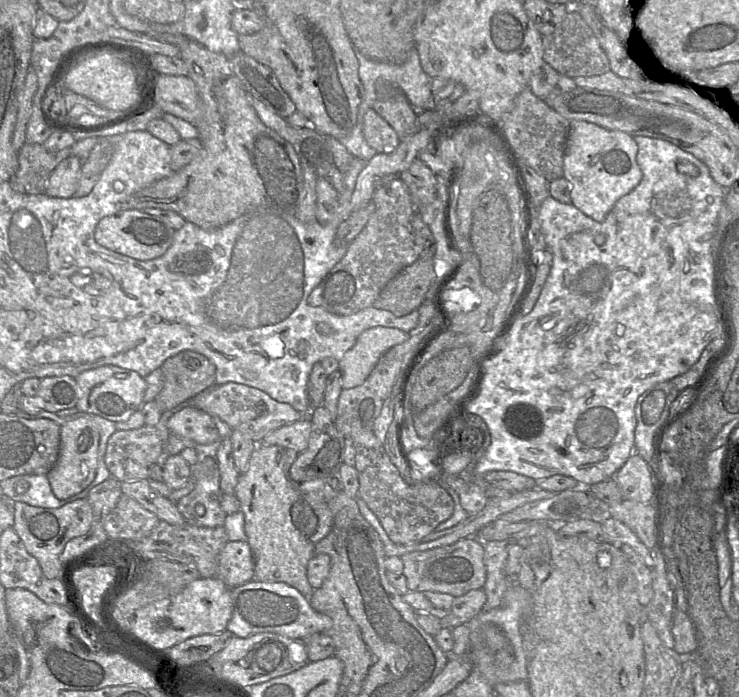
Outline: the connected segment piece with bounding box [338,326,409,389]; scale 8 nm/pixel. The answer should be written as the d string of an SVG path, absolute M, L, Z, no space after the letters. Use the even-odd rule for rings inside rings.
M376 326L364 330L338 361L341 388L350 389L363 384L380 357L408 338L409 333L396 328Z

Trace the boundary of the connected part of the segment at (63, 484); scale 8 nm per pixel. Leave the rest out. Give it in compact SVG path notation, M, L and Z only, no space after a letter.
M85 417L70 420L61 426L59 456L46 475L56 498L66 500L93 482L97 470L99 438L99 430Z

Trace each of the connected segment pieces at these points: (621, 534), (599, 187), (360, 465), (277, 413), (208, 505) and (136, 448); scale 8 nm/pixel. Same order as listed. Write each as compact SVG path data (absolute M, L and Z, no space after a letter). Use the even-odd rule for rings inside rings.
M607 516L602 521L604 541L620 547L623 544L629 545L649 568L653 567L653 550L648 549L638 536L624 523L612 516Z
M582 120L570 121L563 178L571 184L572 205L591 219L602 222L615 203L640 183L642 172L636 161L637 152L633 136L626 132L608 130Z
M373 431L356 432L351 440L355 449L354 467L358 473L359 496L376 515L393 543L419 540L452 516L454 501L448 491L436 480L417 483L404 480Z
M235 382L214 385L184 405L193 405L211 417L221 419L231 430L241 431L256 444L271 431L296 422L303 417L303 414L296 411L289 404L278 402L257 388Z
M207 457L204 461L197 462L190 466L190 476L195 480L193 490L182 497L177 503L176 507L180 514L185 518L186 523L198 527L220 527L224 526L227 514L221 509L220 506L220 473L215 459ZM197 504L202 504L205 507L205 514L197 516L194 507Z
M155 426L115 431L104 455L111 477L119 482L149 479L148 468L156 463L164 444Z

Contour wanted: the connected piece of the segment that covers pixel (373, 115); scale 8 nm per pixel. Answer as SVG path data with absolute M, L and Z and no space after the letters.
M373 109L364 115L363 135L367 144L379 154L394 151L401 142L395 130Z

